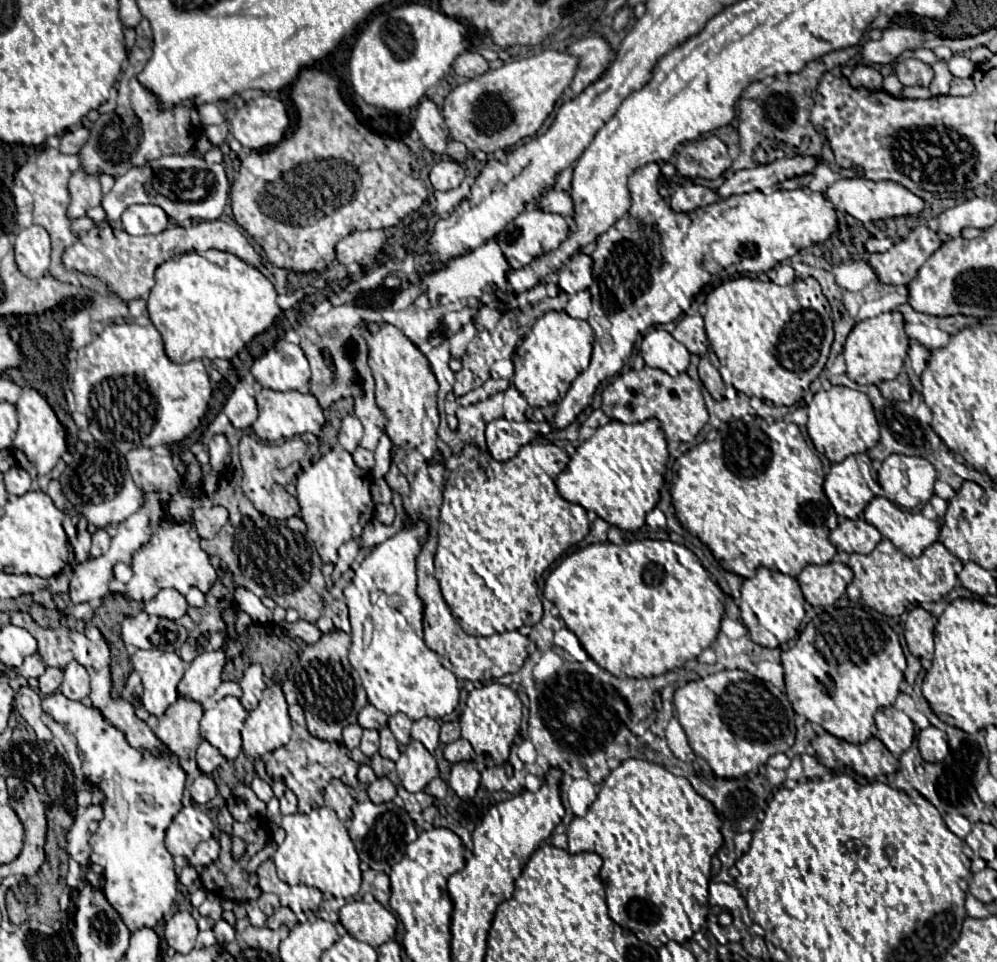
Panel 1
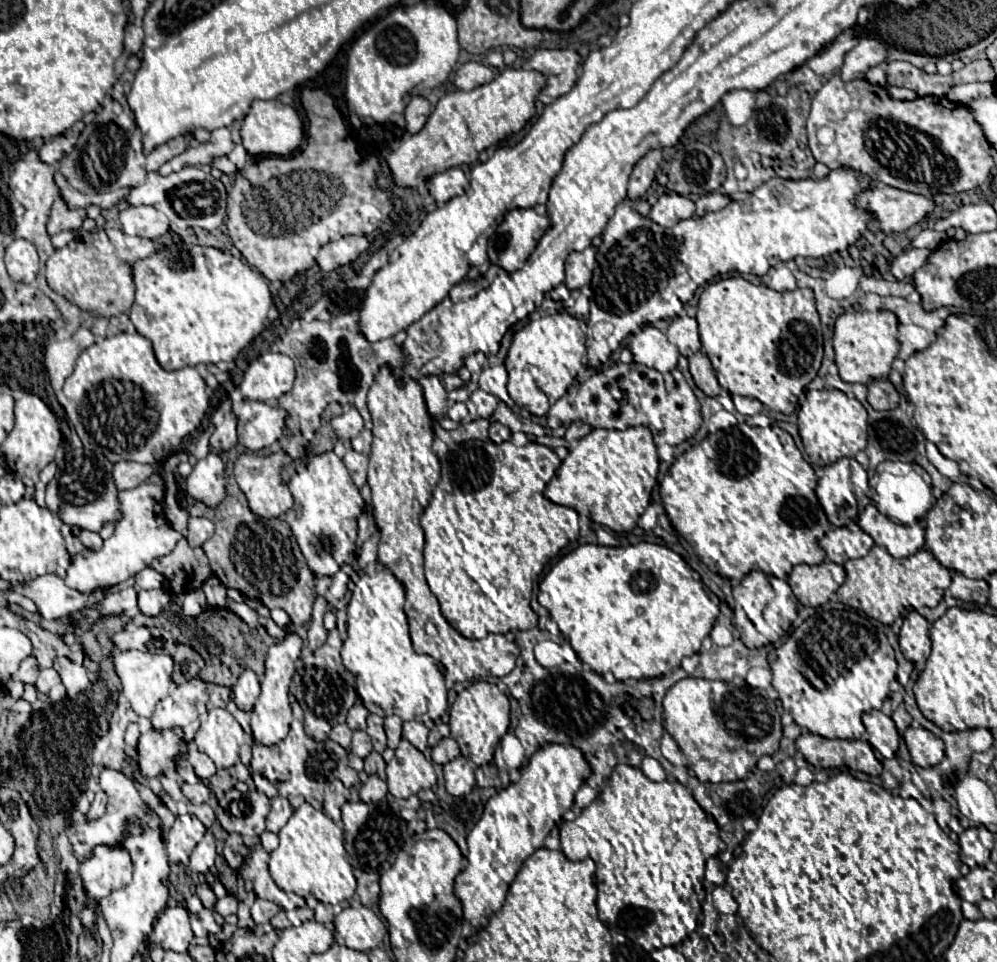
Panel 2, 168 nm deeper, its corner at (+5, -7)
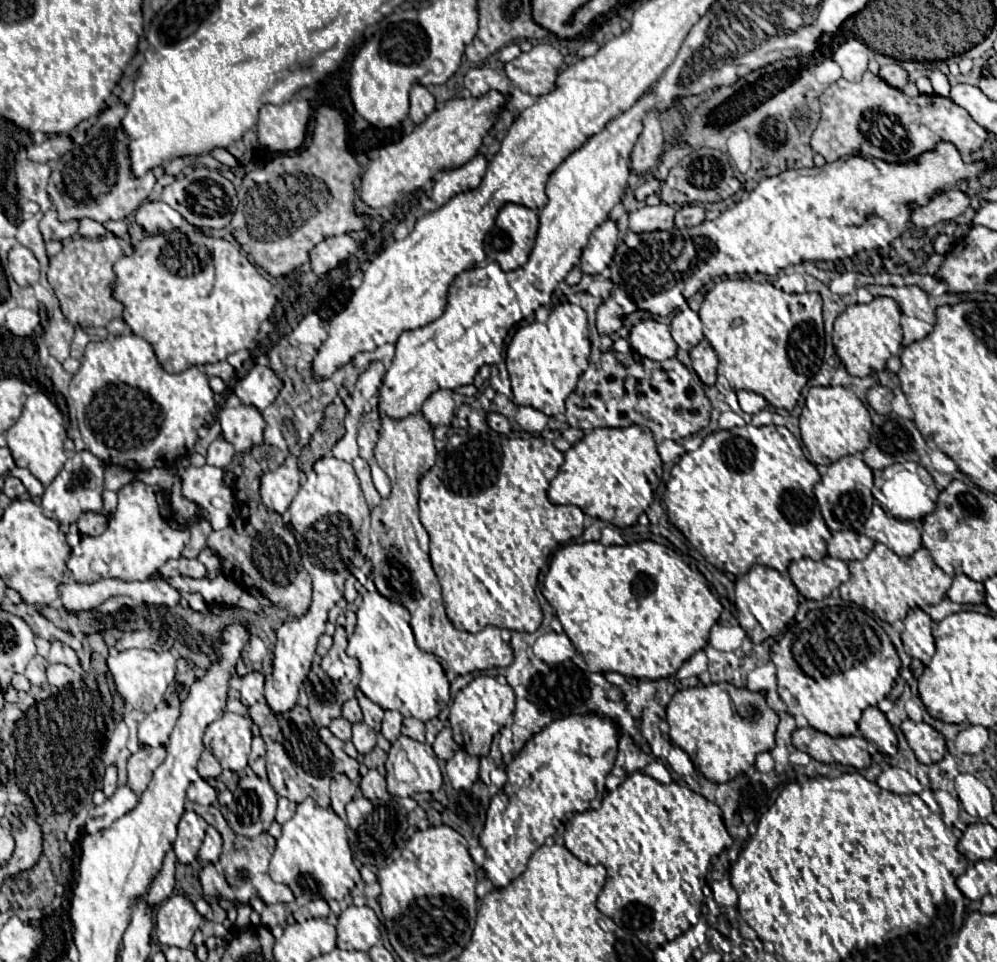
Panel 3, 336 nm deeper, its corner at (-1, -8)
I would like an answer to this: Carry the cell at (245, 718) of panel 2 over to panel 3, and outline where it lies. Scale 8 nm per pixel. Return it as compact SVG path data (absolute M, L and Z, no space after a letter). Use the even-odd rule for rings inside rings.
M265 703L257 707L249 707L249 719L259 727L261 737L266 745L266 769L269 782L275 792L282 797L287 797L295 803L311 797L321 807L329 807L329 781L333 773L345 773L351 781L359 779L359 763L345 755L341 739L337 739L329 729L315 727L309 711L301 705L295 705L289 715L279 719L269 717L269 709ZM289 747L291 751L287 751ZM293 771L293 773L289 773Z

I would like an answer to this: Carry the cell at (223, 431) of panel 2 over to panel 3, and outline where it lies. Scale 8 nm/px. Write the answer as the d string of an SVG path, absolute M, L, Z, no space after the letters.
M215 439L209 447L209 453L207 453L207 463L209 465L215 465L215 467L229 467L229 463L233 461L235 457L235 447L231 443L225 443L225 439Z

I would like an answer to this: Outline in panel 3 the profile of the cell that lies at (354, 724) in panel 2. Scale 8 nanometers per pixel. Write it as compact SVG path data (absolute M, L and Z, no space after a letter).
M351 699L343 705L343 717L349 721L349 723L359 723L363 721L363 713L361 713L361 707L357 703L357 699Z

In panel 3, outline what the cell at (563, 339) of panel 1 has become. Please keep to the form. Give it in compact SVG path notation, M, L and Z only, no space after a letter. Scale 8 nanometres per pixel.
M563 303L551 311L545 323L533 321L523 325L507 347L507 371L511 377L513 399L517 405L529 405L549 417L565 413L565 399L575 391L579 375L589 365L591 343L587 329L587 313L571 303Z

